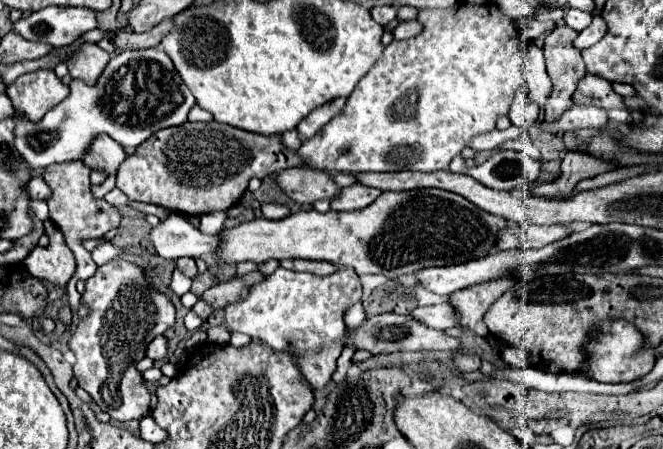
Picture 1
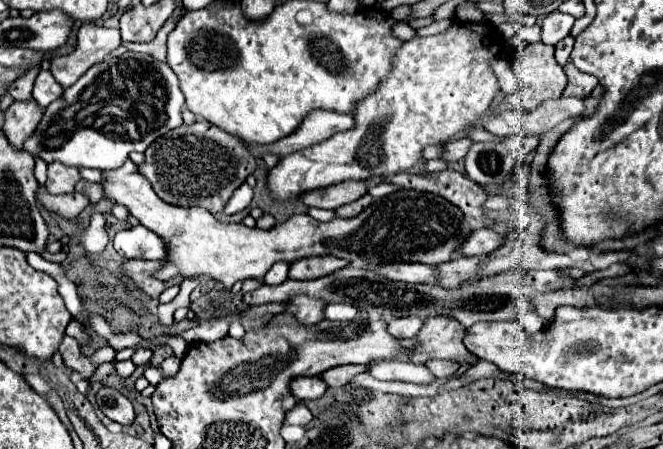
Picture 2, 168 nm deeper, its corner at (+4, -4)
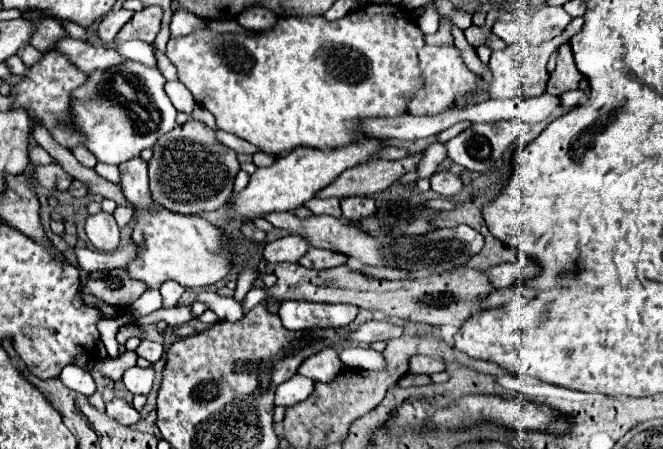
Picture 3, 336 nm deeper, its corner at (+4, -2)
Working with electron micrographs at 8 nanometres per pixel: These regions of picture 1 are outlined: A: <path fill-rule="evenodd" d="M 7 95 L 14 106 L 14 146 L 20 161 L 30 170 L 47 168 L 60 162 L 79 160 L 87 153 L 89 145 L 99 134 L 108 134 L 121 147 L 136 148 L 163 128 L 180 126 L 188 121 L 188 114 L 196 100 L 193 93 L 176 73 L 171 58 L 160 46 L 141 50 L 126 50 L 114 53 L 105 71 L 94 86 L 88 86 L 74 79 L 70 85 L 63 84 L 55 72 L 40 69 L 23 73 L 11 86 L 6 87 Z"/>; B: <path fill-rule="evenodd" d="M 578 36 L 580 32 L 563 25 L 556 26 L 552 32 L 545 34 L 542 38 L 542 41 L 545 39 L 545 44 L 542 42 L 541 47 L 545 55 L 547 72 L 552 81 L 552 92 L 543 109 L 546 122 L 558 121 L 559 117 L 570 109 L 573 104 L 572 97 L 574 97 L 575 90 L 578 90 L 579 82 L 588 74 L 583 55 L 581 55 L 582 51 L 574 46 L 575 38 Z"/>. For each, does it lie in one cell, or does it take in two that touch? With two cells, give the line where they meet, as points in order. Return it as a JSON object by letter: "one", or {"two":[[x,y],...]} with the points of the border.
{"A":{"two":[[69,85],[70,91],[66,97],[36,121],[27,118],[17,108],[14,109]]},"B":"one"}

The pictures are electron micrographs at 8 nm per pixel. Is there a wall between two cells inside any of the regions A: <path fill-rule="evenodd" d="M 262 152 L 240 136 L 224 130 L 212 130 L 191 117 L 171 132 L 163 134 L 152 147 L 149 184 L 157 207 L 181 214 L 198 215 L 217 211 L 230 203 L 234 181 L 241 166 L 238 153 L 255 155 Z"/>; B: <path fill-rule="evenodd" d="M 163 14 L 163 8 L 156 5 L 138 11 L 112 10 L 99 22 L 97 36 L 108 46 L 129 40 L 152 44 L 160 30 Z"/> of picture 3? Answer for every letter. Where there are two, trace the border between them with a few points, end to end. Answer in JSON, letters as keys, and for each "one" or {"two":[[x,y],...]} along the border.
{"A":{"two":[[216,131],[216,139],[237,153]]},"B":{"two":[[134,11],[132,16],[118,30],[115,37],[116,41]]}}

